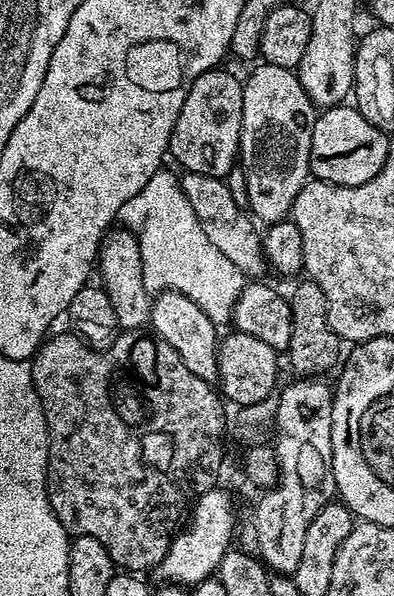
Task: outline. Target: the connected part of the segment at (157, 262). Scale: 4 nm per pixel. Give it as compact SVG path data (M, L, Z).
M161 170L153 174L150 182L146 182L146 186L142 186L142 190L138 190L138 194L130 198L130 202L122 205L119 219L125 220L128 223L125 225L136 233L136 241L140 244L140 257L144 263L145 288L186 294L186 298L194 301L217 326L223 326L224 323L227 325L231 321L232 309L236 307L236 299L246 283L245 273L238 266L234 266L234 262L230 262L230 258L226 258L226 254L222 254L222 250L218 250L218 246L214 246L210 238L206 238L194 206L180 189L177 173Z

